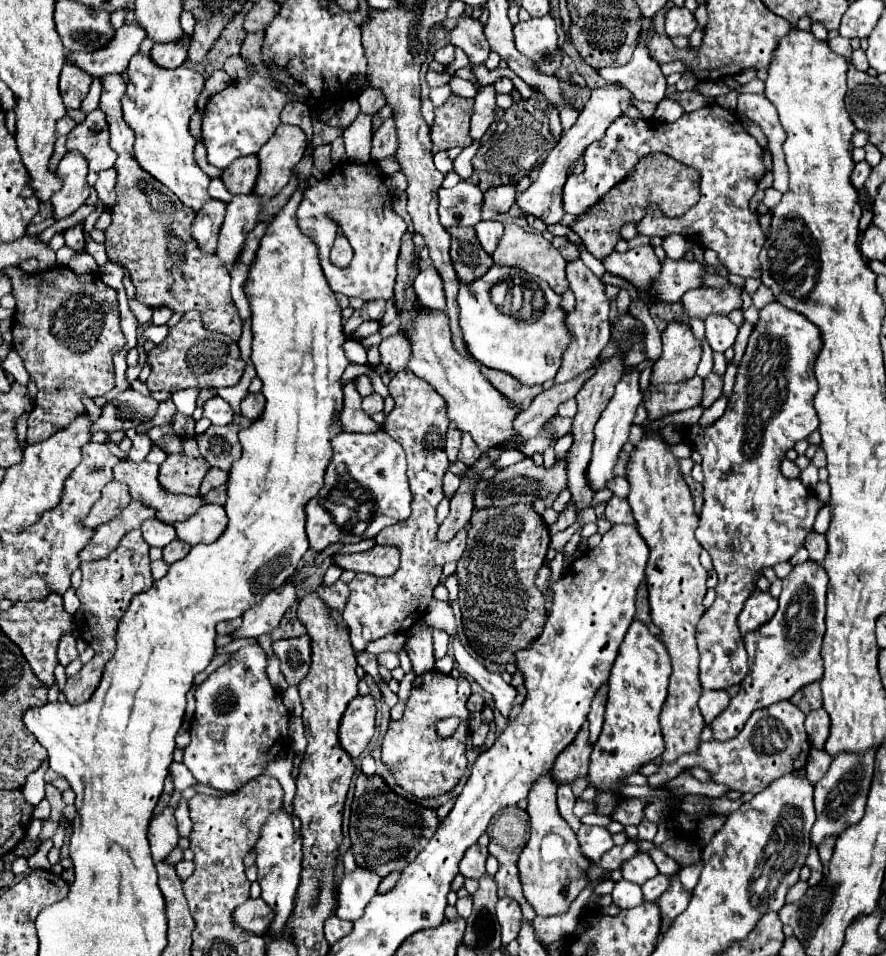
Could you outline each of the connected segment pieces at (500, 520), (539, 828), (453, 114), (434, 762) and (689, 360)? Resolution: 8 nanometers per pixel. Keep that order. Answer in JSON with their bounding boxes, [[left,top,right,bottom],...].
[[454,505,550,665],[518,775,588,917],[430,97,474,153],[382,671,470,801],[652,321,702,383]]

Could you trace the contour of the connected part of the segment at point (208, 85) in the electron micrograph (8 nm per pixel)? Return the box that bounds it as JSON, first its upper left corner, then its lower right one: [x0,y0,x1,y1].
[196,70,232,114]

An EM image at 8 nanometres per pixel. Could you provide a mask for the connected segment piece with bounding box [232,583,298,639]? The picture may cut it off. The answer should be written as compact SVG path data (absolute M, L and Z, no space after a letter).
M286 583L268 593L260 605L254 605L242 615L242 625L232 633L234 639L256 639L278 627L282 615L296 601L296 583Z

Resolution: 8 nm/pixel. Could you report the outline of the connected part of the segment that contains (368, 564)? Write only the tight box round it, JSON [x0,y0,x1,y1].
[332,545,400,577]

